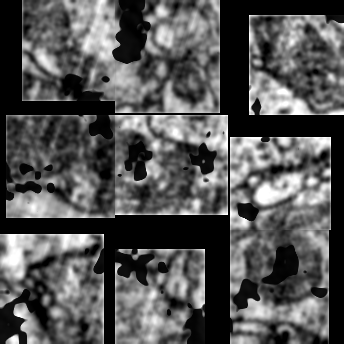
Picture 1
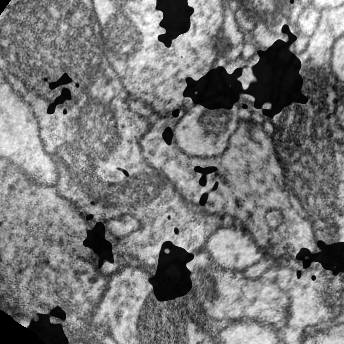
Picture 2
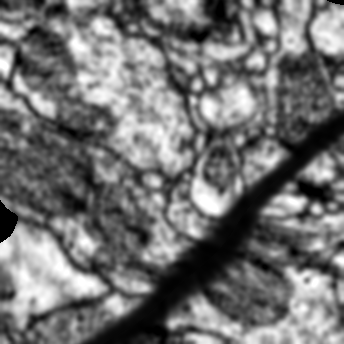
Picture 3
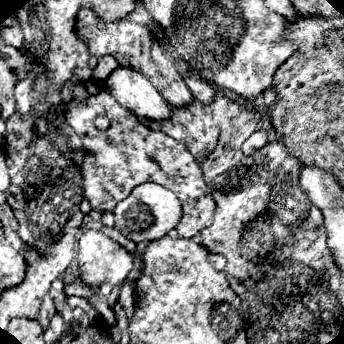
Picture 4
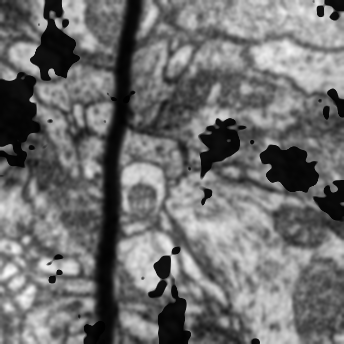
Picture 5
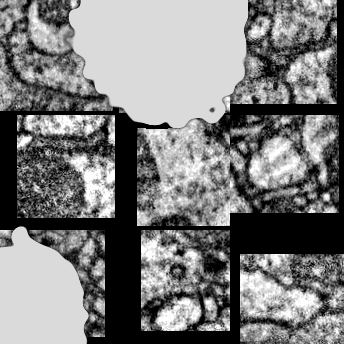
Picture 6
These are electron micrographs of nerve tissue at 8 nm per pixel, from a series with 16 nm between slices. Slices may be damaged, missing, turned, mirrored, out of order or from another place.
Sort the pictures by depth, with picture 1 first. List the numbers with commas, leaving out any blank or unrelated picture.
1, 3, 2, 4, 6, 5

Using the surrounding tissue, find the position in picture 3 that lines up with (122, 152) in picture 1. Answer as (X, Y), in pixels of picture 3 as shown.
(133, 227)

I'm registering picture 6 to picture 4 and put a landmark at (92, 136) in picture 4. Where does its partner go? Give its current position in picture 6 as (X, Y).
(174, 255)

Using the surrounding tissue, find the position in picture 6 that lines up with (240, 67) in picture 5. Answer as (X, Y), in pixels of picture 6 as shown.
(329, 287)

